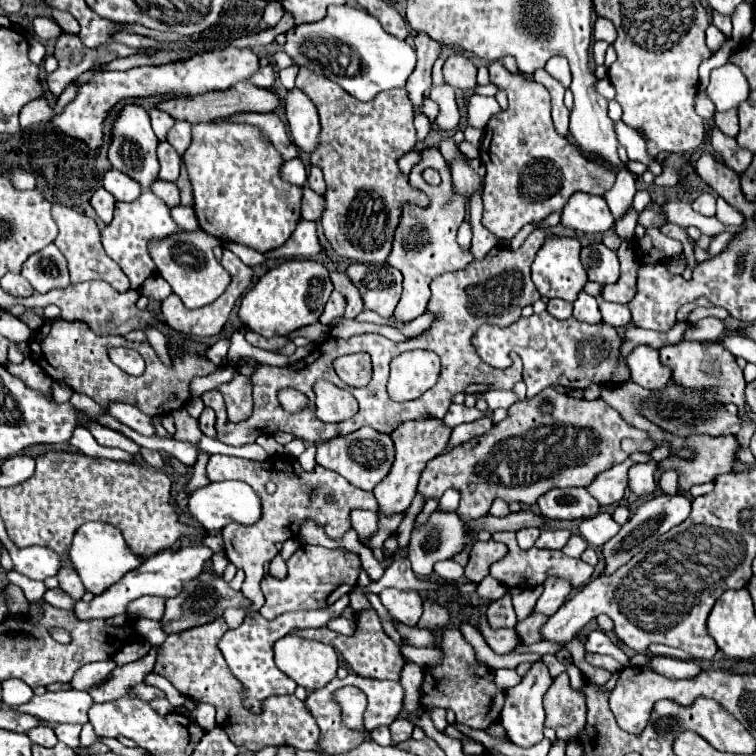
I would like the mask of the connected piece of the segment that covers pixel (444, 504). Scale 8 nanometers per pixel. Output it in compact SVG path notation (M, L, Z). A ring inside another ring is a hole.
M446 490L444 496L440 498L438 510L440 512L454 512L458 508L458 498L460 498L460 494L456 490Z

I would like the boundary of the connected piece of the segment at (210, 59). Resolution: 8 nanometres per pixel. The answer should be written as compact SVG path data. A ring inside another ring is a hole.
M228 46L224 50L204 52L192 56L184 62L170 62L164 66L138 66L126 72L100 72L92 76L86 84L80 86L78 96L64 108L62 114L54 116L52 122L68 136L80 138L88 144L88 148L98 148L102 144L102 122L110 108L124 100L136 96L154 96L154 94L176 94L176 96L192 96L210 90L228 90L236 82L248 80L252 72L260 68L258 56L250 48L234 48Z

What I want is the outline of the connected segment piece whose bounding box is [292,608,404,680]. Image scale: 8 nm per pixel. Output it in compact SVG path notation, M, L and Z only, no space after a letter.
M374 608L370 610L362 610L358 614L356 620L356 630L352 636L342 636L338 632L332 632L328 628L296 628L296 632L292 632L294 636L300 638L308 638L308 640L318 640L324 644L330 644L334 650L338 650L342 654L342 658L350 664L350 668L360 674L360 676L370 676L370 678L378 678L378 680L386 680L386 678L400 678L400 672L404 668L400 650L396 646L396 642L384 632L382 628L382 620L378 616L378 612Z

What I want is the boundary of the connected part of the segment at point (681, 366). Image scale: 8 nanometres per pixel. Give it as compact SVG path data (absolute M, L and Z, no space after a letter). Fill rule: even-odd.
M682 340L676 346L664 346L662 350L658 350L658 354L662 356L660 358L662 364L672 370L672 380L676 380L680 386L694 388L694 390L714 390L720 396L720 400L734 402L740 414L746 415L746 381L743 371L737 365L735 357L720 344Z

